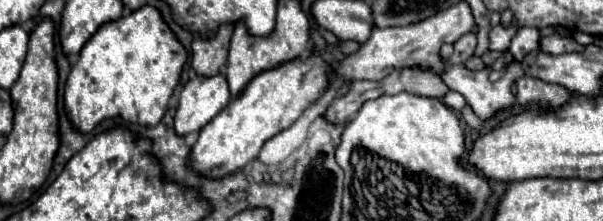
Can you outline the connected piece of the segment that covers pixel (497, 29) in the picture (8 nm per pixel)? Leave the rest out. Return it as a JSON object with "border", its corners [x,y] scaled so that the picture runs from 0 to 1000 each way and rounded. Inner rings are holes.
{"border":[[[824,109],[814,127],[814,154],[811,154],[811,226],[828,226],[828,235],[837,235],[851,181],[851,163],[857,154],[861,118],[857,109],[847,109],[847,118],[834,118],[834,109]]]}

